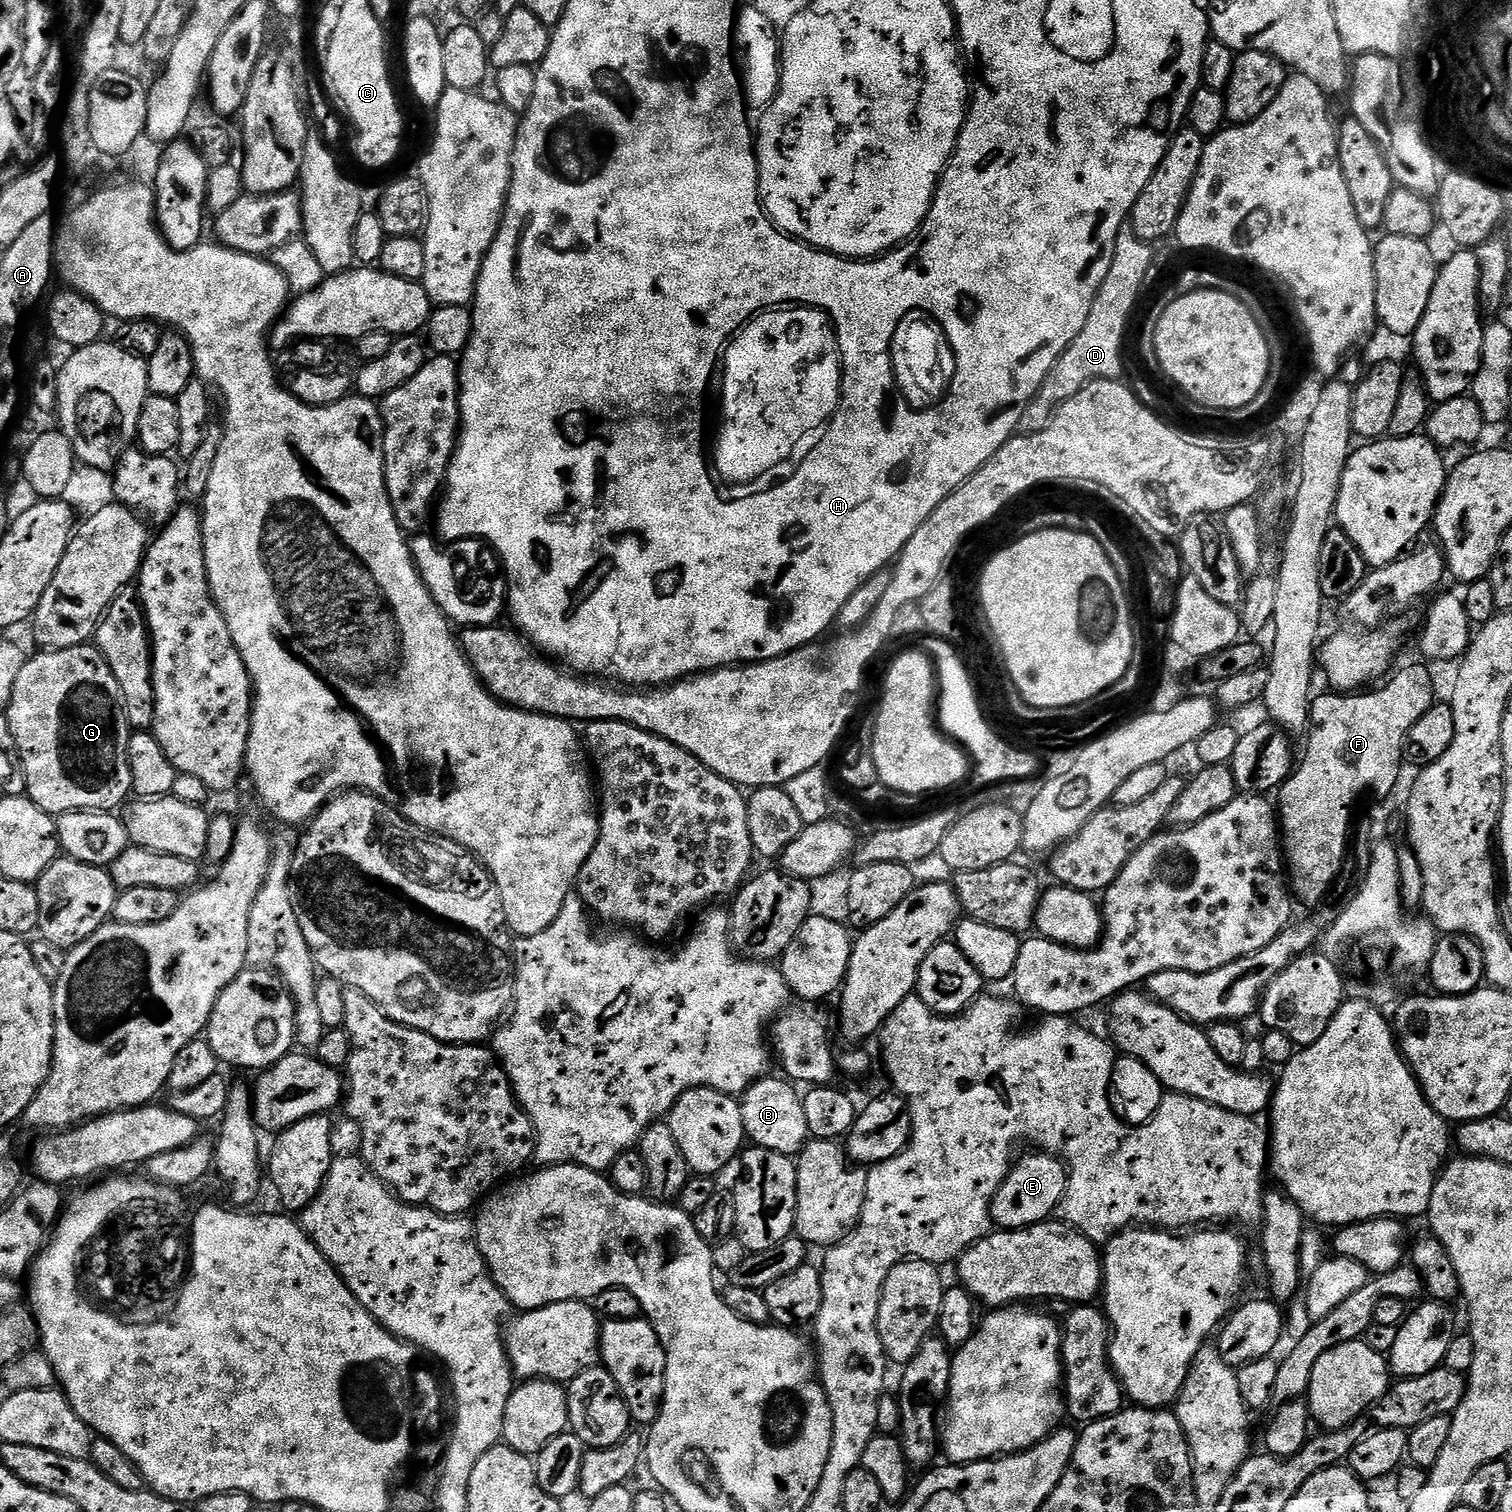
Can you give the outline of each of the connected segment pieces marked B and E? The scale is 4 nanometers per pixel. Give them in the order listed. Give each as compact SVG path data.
M765 1078L757 1083L751 1084L747 1092L743 1093L740 1100L742 1110L742 1122L744 1123L744 1135L755 1147L774 1150L783 1156L797 1157L808 1143L810 1137L806 1126L806 1110L801 1093L795 1092L793 1085L787 1079L772 1080Z
M1032 1150L1029 1156L1017 1159L1008 1169L1008 1177L1002 1182L998 1194L992 1200L991 1214L993 1225L1000 1230L1029 1228L1049 1219L1059 1209L1066 1194L1068 1169L1063 1160L1049 1156L1043 1150Z

